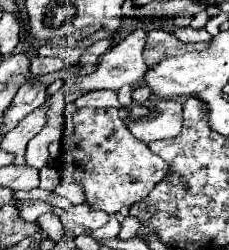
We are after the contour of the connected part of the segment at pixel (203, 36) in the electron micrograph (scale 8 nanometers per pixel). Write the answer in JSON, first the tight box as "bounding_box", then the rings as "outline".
{"bounding_box":[175,27,213,43],"outline":[[[187,27],[187,29],[175,29],[175,35],[177,35],[177,39],[179,41],[183,41],[183,43],[199,43],[199,41],[211,41],[213,37],[207,33],[206,29],[201,29],[201,31],[195,31],[195,29],[191,29],[191,27]]]}

